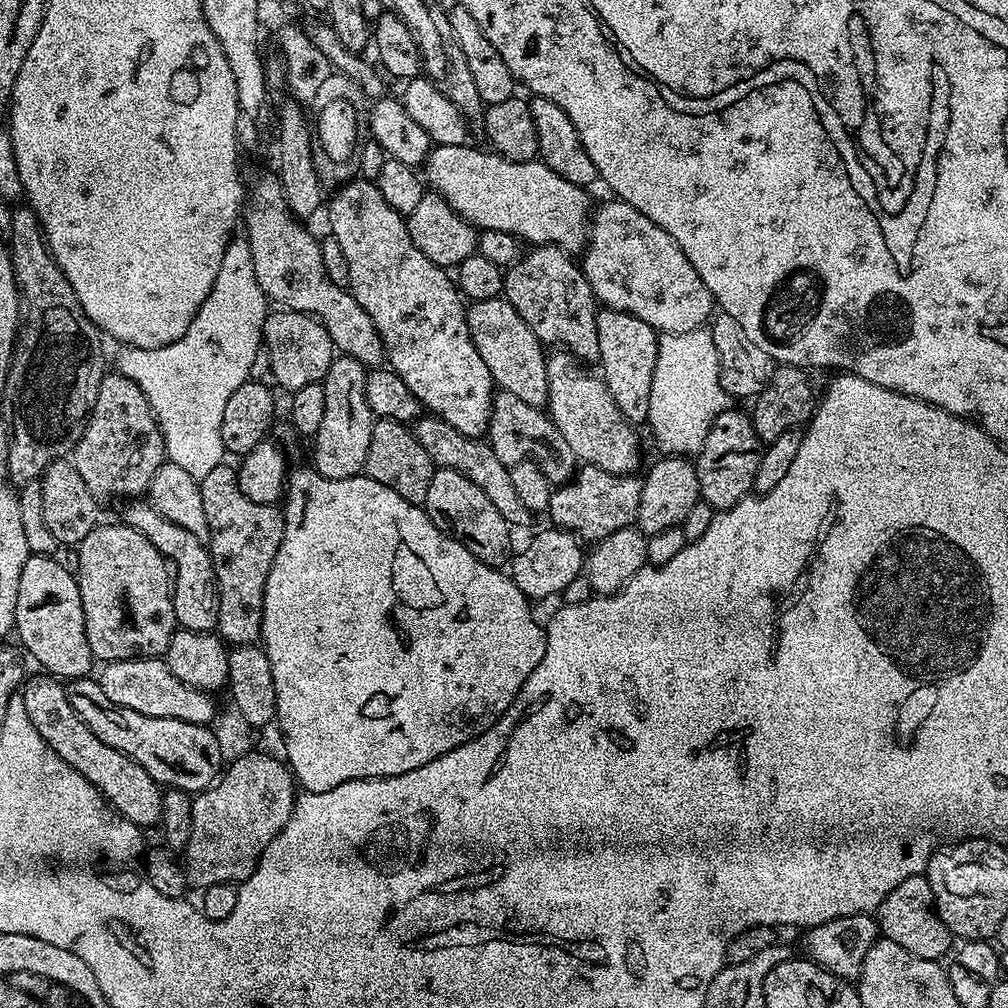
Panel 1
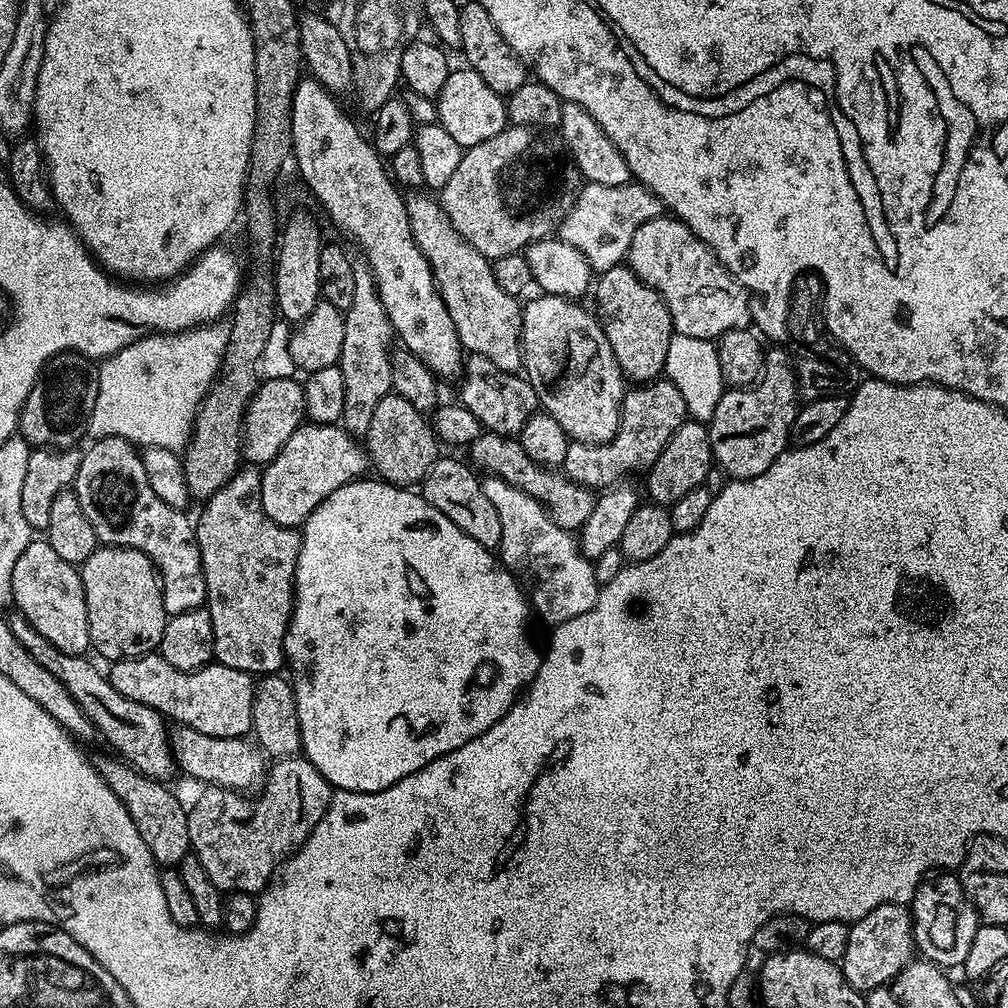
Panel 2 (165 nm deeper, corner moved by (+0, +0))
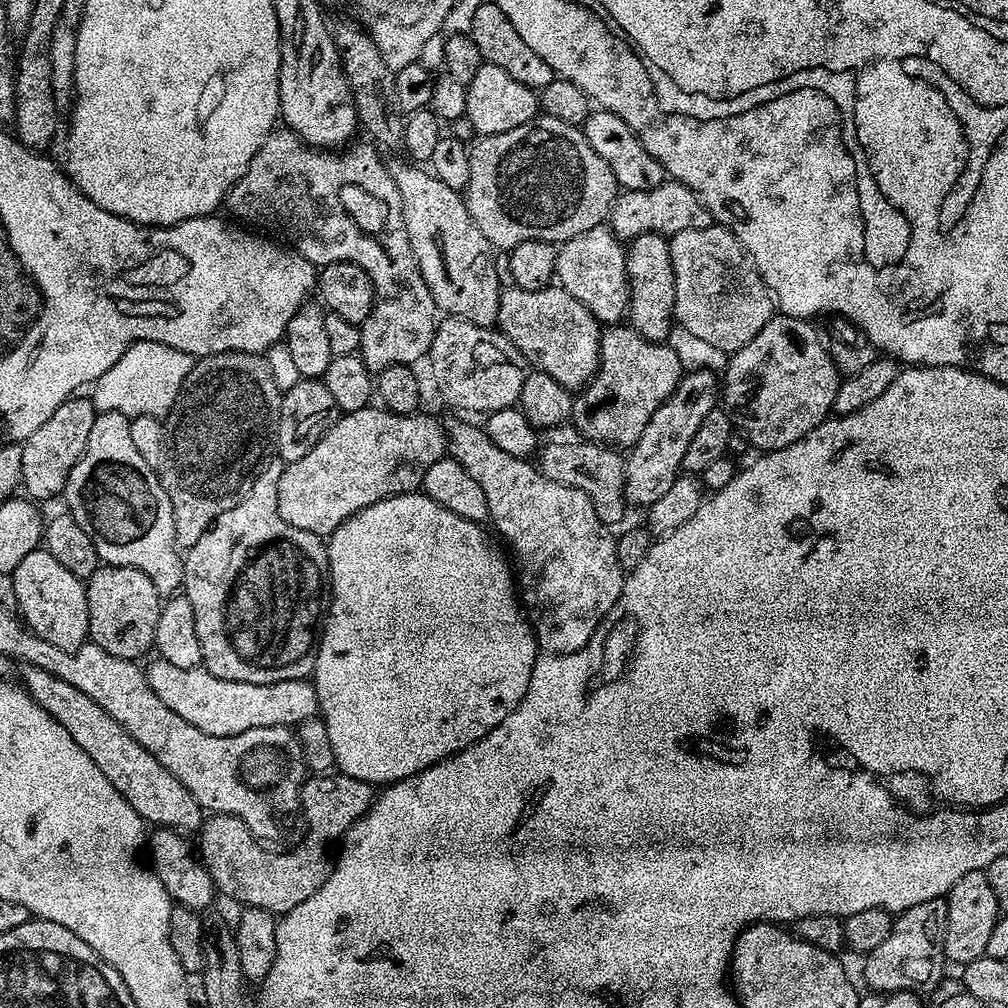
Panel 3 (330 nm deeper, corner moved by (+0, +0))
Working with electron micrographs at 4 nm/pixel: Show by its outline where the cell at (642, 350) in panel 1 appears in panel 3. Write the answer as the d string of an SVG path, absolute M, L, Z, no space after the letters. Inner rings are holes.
M659 232L642 234L630 241L626 248L628 261L628 310L627 323L638 334L648 340L667 341L670 330L674 326L676 314L676 283L674 282L674 266L668 249L669 237Z

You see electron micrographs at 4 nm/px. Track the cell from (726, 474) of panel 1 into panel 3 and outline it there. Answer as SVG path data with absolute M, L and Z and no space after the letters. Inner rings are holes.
M774 314L746 346L728 356L728 366L722 372L723 407L739 435L741 432L754 447L760 448L756 450L761 453L782 450L829 419L842 377L828 352L827 343L816 333L816 326L793 316Z

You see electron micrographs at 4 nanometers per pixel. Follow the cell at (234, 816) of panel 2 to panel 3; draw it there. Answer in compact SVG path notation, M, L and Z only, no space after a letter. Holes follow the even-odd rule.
M343 774L309 775L304 785L300 787L300 810L306 831L297 848L292 848L289 852L271 852L268 849L271 847L257 840L255 834L237 816L212 814L201 824L198 833L200 863L204 865L210 878L216 883L217 893L221 897L229 896L230 899L237 900L237 905L261 908L273 914L289 912L294 910L294 906L306 902L306 898L310 898L310 894L314 894L314 890L318 890L322 882L326 882L326 878L332 872L334 849L343 841L352 823L366 815L373 799L373 785L362 782L358 778L350 778Z

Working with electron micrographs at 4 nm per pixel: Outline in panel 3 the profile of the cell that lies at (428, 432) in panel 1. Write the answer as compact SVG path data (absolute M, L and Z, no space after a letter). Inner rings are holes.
M583 438L576 440L564 440L561 444L548 444L545 448L543 445L538 452L540 472L546 474L550 482L558 482L562 486L574 486L582 490L586 498L590 498L594 506L594 514L598 514L600 521L609 526L616 526L616 523L624 516L624 508L626 509L624 499L625 457L607 443L589 442Z

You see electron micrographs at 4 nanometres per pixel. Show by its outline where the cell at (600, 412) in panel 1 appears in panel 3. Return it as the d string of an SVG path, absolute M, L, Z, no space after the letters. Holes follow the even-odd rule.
M508 286L500 293L499 331L524 355L533 369L550 374L563 388L580 390L595 376L600 365L602 325L596 315L565 288L549 286L542 290L522 290Z

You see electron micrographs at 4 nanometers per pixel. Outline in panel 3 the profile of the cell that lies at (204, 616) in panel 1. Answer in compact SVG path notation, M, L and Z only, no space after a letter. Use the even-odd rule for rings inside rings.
M101 412L97 415L90 430L90 442L86 442L86 450L82 458L70 470L68 485L64 487L63 499L68 499L67 511L90 534L90 542L94 542L94 550L98 550L101 561L105 565L117 568L137 568L154 582L158 594L162 598L175 596L181 591L184 582L184 561L181 549L176 546L174 538L174 510L170 510L170 498L166 498L166 490L162 490L162 482L157 469L138 454L134 442L130 439L129 417L117 412Z

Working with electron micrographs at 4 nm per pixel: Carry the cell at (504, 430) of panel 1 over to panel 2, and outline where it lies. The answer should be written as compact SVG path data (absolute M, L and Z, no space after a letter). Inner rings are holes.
M469 355L465 359L460 382L459 403L464 404L466 410L480 420L481 429L497 432L499 436L515 437L538 410L536 395L527 379L515 372L498 370L490 358Z

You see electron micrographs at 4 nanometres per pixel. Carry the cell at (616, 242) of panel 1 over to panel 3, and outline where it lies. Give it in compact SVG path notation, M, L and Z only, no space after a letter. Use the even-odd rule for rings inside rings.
M715 222L706 230L682 230L670 237L668 249L676 283L674 320L679 327L731 354L770 322L774 315L772 291L731 230Z

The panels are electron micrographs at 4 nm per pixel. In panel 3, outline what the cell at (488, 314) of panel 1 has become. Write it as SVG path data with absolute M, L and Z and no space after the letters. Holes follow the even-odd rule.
M391 161L388 173L394 178L394 186L398 186L408 241L437 309L445 317L457 316L478 326L493 327L498 318L502 283L492 243L470 218L459 191L451 189L431 171L423 172L423 167L407 163Z

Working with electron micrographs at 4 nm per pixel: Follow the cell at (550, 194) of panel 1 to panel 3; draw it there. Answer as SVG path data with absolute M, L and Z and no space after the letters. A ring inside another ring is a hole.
M671 178L664 179L662 186L654 186L654 190L621 191L610 213L610 227L624 242L651 232L670 238L682 230L706 230L713 222L700 195Z

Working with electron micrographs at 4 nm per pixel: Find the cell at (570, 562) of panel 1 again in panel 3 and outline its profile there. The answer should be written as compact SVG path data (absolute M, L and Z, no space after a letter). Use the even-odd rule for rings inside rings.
M692 370L680 377L678 386L670 398L646 422L642 438L632 445L624 465L624 499L629 505L637 504L646 510L662 494L670 491L670 486L682 475L686 446L690 446L695 431L718 404L718 376L707 370Z

